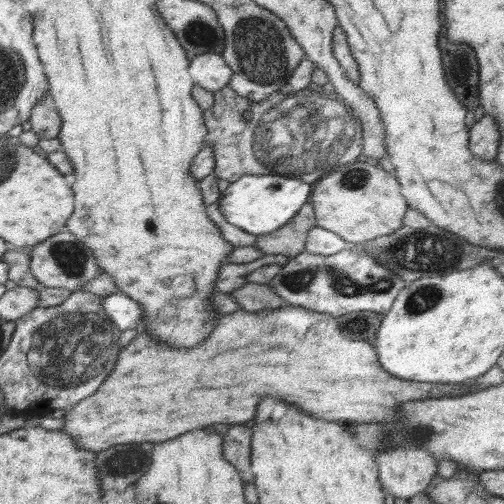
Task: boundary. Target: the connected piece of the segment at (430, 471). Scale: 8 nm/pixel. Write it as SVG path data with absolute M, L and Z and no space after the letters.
M394 446L382 450L375 463L386 494L407 501L416 494L424 493L436 475L436 462L428 456L428 452L418 448L408 450L404 446Z

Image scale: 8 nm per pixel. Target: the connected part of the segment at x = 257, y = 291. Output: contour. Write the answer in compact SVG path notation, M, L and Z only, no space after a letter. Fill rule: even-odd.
M254 282L244 284L244 286L228 293L228 295L232 295L236 302L240 303L240 308L247 312L276 309L287 304L284 298L272 291L270 285Z

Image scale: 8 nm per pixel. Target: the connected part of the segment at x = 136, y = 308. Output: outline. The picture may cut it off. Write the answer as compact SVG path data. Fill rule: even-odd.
M118 291L111 295L102 297L103 312L114 322L114 325L121 331L128 328L140 330L142 306L128 298L126 294Z

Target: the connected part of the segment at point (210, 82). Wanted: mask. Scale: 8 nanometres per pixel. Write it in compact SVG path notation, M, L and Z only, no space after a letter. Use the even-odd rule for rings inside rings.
M214 52L195 55L190 61L188 72L196 85L212 92L225 87L233 73L222 55Z

